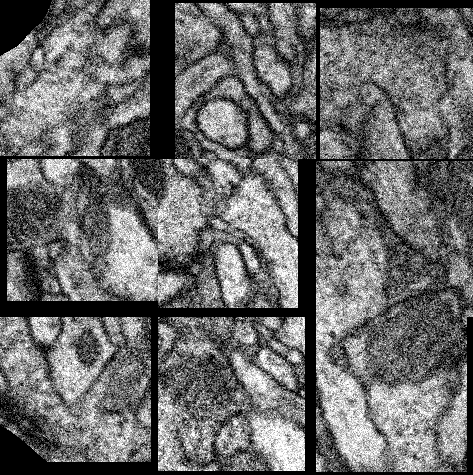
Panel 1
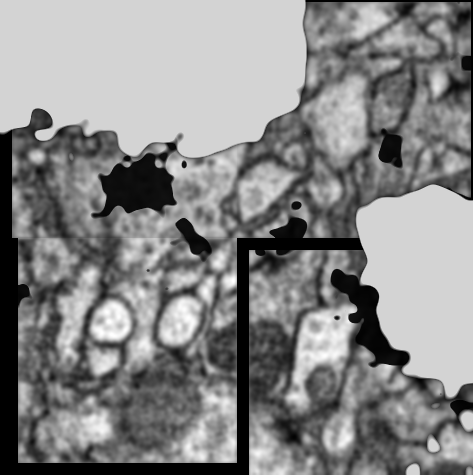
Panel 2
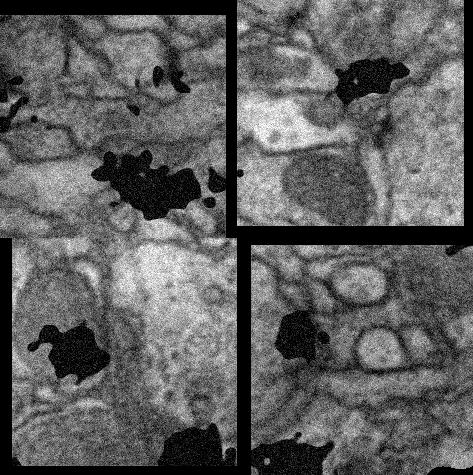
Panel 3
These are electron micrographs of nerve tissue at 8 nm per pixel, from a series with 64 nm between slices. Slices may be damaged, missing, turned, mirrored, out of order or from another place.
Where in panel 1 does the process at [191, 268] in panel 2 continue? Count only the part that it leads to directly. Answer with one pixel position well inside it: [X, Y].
[260, 135]

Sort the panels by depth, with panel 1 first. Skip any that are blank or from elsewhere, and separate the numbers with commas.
1, 3, 2

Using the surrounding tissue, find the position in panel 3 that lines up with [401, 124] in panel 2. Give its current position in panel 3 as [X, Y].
[59, 125]

